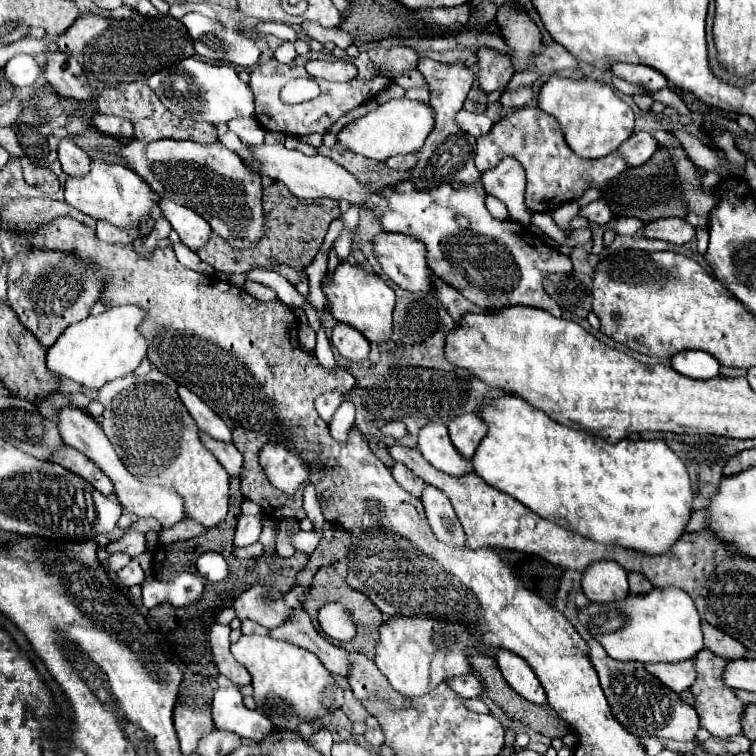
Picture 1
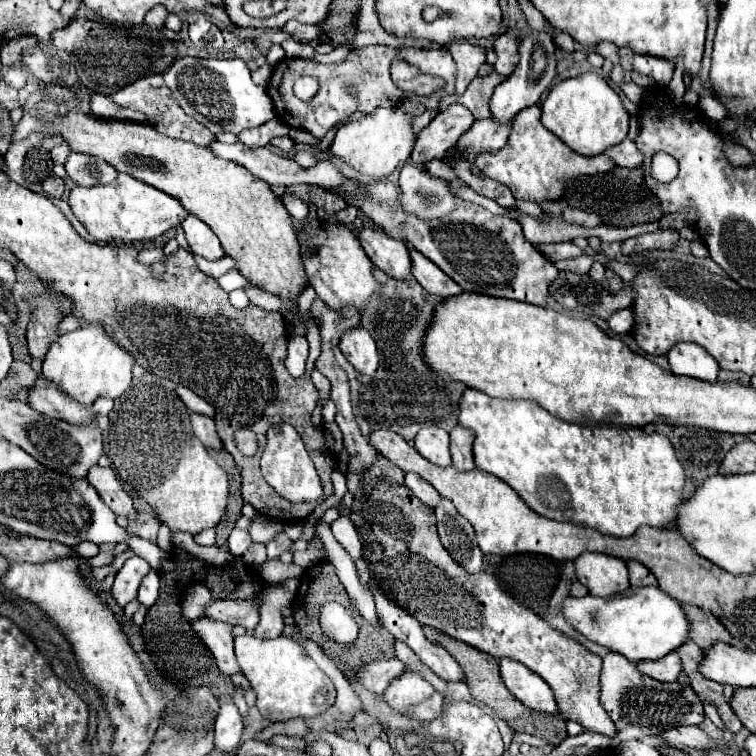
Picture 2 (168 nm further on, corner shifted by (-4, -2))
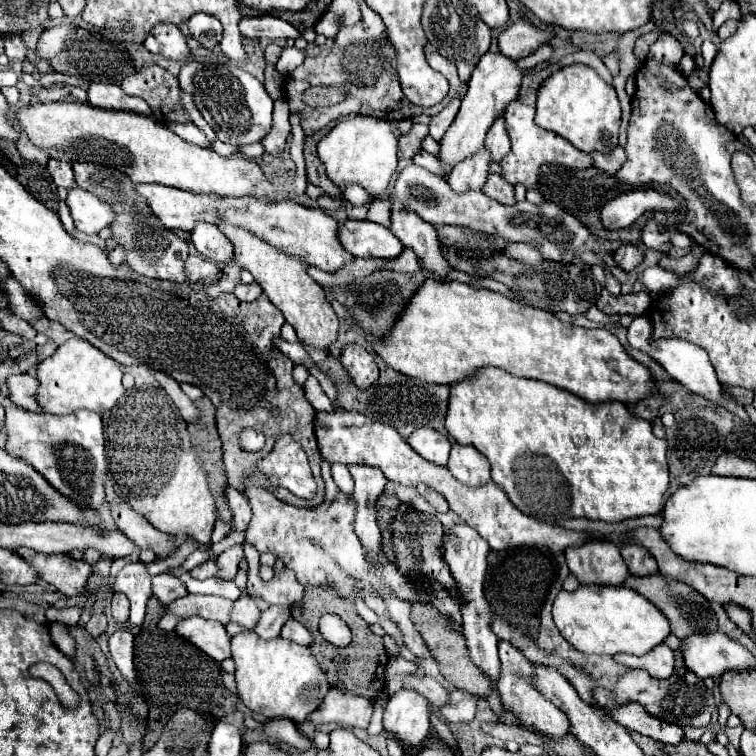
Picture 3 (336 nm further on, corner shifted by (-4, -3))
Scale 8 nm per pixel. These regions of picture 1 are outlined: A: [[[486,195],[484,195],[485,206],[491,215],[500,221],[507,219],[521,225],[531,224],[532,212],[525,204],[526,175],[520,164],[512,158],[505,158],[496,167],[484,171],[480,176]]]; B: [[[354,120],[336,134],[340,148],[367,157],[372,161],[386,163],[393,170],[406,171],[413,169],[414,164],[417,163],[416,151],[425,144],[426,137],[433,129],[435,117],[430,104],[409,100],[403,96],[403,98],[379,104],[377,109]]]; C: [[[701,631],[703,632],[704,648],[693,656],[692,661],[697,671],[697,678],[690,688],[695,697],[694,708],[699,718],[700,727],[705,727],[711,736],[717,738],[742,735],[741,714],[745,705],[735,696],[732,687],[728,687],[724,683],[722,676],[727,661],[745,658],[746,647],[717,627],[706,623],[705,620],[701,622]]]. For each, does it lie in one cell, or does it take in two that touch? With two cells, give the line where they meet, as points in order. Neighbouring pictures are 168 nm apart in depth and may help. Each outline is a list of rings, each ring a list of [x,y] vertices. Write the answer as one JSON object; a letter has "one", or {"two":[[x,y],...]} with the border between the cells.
{"A":{"two":[[486,194],[495,196],[504,205],[510,218]]},"B":{"two":[[415,152],[391,156],[386,162]]},"C":{"two":[[704,648],[716,654],[727,660]]}}

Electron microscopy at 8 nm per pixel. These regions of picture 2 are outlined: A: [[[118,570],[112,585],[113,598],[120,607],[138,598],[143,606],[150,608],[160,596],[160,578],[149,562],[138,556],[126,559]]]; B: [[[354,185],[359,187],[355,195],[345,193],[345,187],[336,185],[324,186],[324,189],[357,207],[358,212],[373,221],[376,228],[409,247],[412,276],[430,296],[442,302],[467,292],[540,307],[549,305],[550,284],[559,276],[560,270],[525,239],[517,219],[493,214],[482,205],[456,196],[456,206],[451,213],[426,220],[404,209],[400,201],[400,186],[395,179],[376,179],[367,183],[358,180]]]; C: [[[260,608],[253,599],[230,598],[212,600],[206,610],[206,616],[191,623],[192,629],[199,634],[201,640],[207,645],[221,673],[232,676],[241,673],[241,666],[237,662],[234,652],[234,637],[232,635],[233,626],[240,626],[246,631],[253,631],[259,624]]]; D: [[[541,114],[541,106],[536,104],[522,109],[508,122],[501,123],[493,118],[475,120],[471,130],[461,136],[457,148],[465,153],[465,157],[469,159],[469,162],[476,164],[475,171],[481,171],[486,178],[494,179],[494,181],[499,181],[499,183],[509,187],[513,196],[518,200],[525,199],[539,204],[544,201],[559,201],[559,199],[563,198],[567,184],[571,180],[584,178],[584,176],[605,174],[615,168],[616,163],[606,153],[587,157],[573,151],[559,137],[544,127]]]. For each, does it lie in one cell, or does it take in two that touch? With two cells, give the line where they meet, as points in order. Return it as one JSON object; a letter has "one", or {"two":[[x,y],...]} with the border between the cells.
{"A":{"two":[[152,568],[140,581],[136,594],[137,597]]},"B":{"two":[[409,247],[414,247],[426,256],[464,291]]},"C":{"two":[[205,616],[228,622],[232,626]]},"D":{"two":[[512,120],[511,131],[504,144],[496,150],[482,152],[474,160],[475,162]]}}

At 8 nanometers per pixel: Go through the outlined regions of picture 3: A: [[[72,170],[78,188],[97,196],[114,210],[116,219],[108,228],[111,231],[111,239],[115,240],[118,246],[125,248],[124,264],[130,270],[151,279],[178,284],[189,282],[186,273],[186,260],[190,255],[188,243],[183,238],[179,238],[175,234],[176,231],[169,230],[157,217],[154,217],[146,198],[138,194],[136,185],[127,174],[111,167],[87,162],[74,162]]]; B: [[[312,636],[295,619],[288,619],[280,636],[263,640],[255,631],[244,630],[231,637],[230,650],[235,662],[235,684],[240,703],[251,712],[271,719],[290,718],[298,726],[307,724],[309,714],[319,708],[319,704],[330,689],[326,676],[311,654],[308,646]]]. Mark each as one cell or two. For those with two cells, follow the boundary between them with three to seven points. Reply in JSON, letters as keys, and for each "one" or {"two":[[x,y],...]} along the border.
{"A":"one","B":{"two":[[280,636],[294,641],[307,646]]}}

